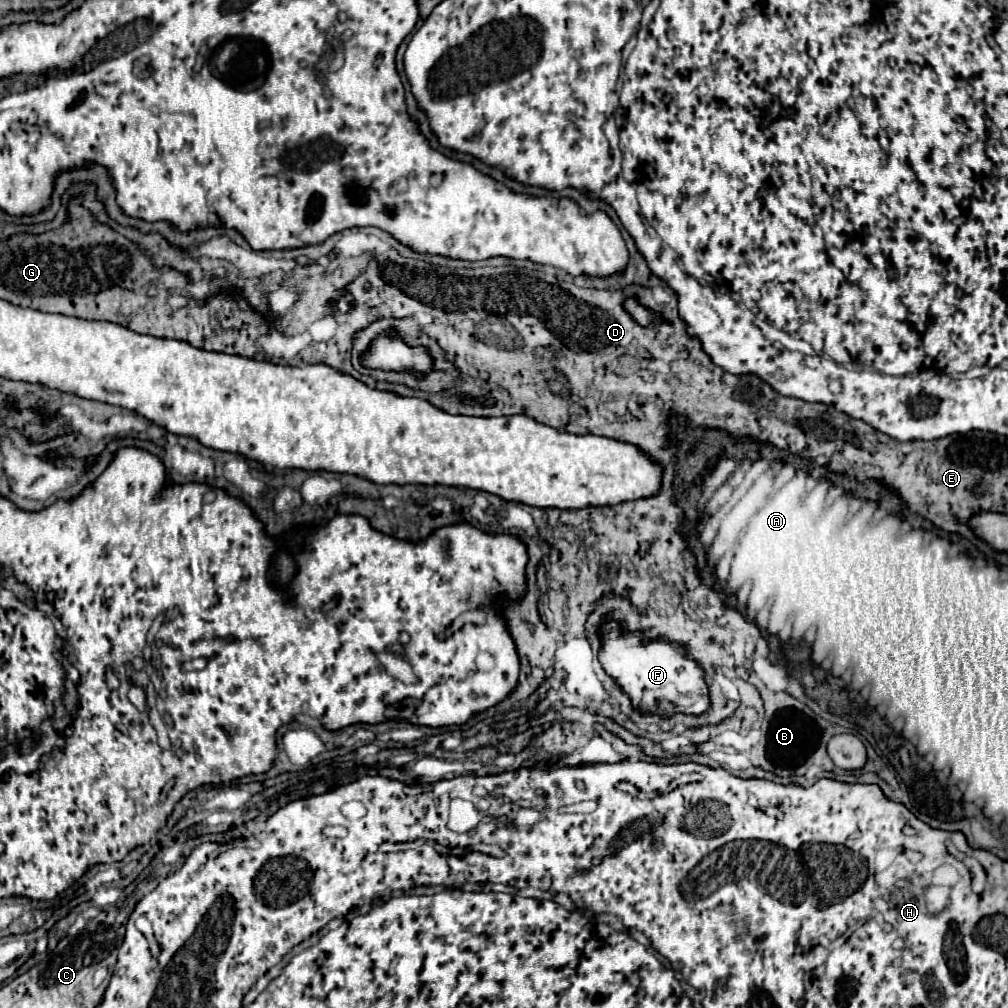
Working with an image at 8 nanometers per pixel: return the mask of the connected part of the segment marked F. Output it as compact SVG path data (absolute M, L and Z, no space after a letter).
M607 620L597 630L601 640L599 662L603 670L629 696L635 710L641 714L659 714L673 718L675 714L701 716L709 710L709 688L705 670L699 662L687 656L687 648L669 640L647 640L639 630L623 630L617 620Z

